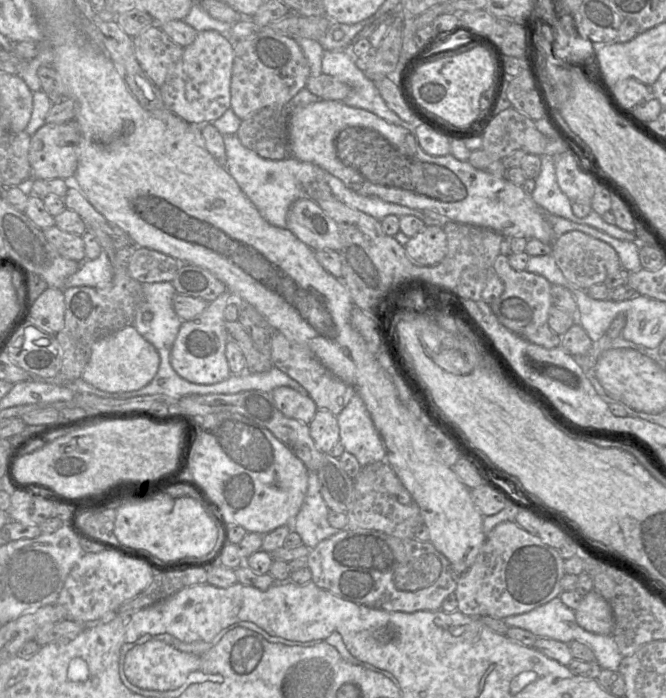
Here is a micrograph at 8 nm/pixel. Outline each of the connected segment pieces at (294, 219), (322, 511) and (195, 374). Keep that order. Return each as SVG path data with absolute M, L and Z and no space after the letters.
M301 198L292 204L286 228L313 250L341 250L341 238L335 221L310 198Z
M308 470L306 496L298 514L292 522L292 530L295 530L301 536L303 544L310 549L339 531L330 525L328 512L329 507L320 491L317 471Z
M227 290L210 302L201 314L192 320L183 321L173 343L170 362L176 373L194 384L214 384L231 375L225 350L228 343L225 332L224 310L234 301Z

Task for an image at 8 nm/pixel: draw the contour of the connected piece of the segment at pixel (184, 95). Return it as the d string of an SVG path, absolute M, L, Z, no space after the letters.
M205 30L184 48L182 58L175 65L166 82L160 87L166 108L184 121L205 125L219 119L231 108L231 77L234 43L218 31Z

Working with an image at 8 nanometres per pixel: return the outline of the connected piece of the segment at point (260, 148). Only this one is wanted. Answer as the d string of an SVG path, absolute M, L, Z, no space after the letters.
M271 105L259 109L241 121L236 132L240 142L265 159L291 156L288 142L288 106Z

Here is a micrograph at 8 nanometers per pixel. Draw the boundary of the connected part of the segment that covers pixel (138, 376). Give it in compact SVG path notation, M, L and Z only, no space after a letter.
M133 325L98 339L92 346L81 378L106 392L130 392L145 387L156 375L160 357L156 348Z

